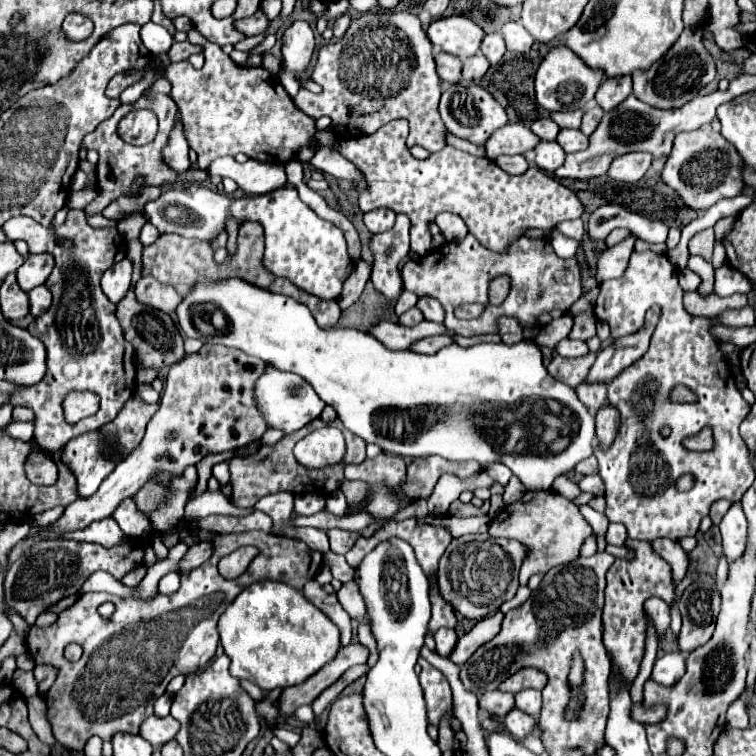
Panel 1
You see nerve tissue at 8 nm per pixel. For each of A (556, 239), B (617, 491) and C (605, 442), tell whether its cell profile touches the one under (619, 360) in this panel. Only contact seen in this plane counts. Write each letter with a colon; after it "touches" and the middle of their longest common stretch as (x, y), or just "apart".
A: apart
B: touches (649, 343)
C: apart

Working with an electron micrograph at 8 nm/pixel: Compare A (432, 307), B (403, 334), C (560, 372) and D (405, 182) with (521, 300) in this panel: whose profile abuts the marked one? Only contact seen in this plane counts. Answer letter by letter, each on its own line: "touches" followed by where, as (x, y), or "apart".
A: touches (438, 302)
B: touches (451, 329)
C: apart
D: touches (491, 248)

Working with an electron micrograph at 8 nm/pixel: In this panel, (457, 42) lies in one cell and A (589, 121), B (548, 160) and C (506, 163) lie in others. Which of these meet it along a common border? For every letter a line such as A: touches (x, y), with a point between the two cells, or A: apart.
A: apart
B: apart
C: apart

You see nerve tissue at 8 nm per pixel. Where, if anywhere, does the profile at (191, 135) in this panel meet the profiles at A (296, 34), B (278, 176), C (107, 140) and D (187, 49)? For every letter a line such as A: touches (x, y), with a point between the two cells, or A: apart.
A: touches (283, 86)
B: touches (265, 163)
C: touches (175, 103)
D: touches (195, 44)

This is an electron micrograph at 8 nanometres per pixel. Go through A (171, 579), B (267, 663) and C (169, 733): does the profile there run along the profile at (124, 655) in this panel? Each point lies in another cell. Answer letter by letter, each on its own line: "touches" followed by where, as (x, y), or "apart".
A: touches (173, 592)
B: touches (242, 591)
C: touches (142, 721)

